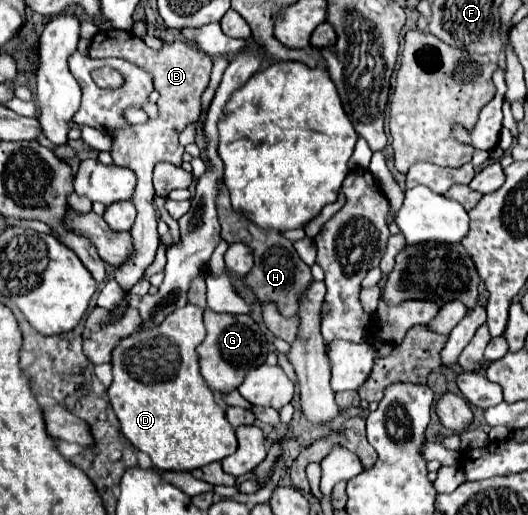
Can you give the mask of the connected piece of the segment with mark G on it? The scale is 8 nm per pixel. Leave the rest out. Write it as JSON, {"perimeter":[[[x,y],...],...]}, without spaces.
{"perimeter":[[[205,309],[205,329],[207,329],[207,335],[203,343],[197,347],[201,375],[213,391],[231,393],[243,383],[245,375],[251,369],[265,363],[267,337],[263,335],[261,327],[249,315],[215,313],[211,309]]]}

